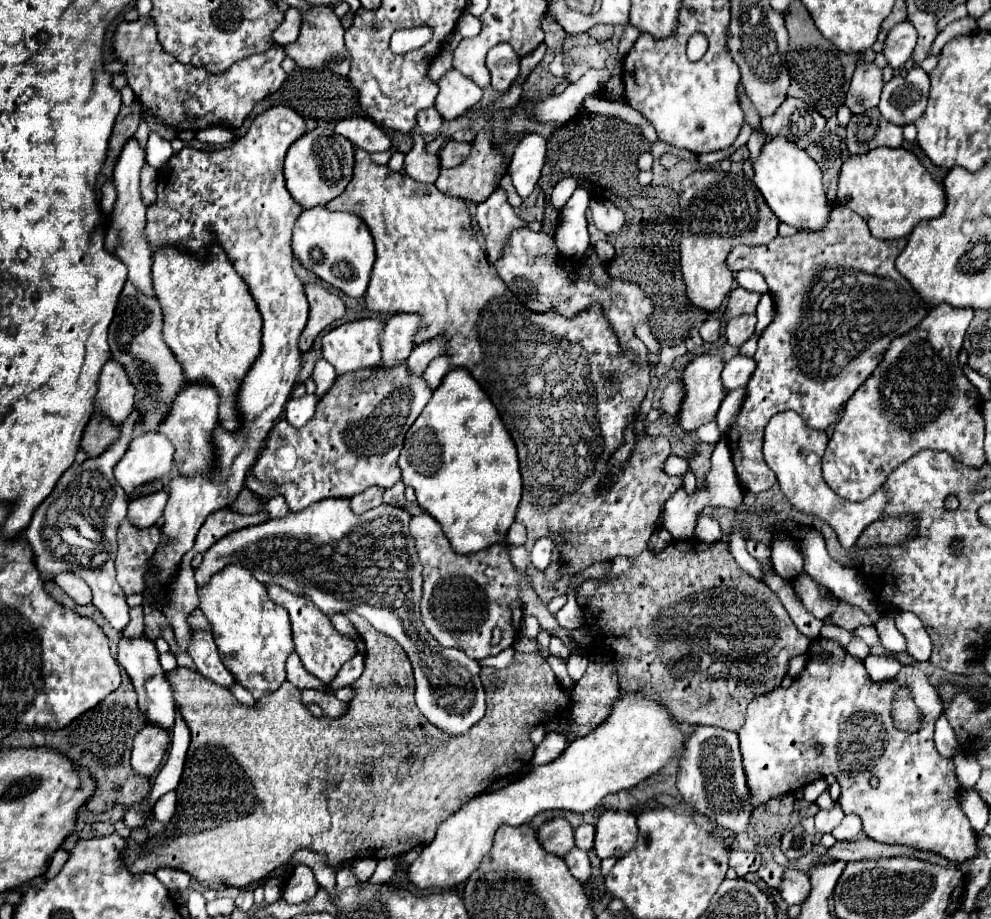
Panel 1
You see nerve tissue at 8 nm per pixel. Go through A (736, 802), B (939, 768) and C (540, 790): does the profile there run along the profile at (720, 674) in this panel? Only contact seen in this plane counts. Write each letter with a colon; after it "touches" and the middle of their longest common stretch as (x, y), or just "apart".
A: touches (717, 727)
B: touches (751, 702)
C: touches (670, 709)

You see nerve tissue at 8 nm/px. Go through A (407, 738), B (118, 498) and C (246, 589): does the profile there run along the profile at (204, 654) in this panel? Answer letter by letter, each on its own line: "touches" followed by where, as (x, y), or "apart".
A: touches (212, 680)
B: apart
C: touches (221, 657)

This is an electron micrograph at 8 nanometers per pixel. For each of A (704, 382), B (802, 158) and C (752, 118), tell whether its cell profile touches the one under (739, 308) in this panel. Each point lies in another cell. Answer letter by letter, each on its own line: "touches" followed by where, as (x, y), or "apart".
A: apart
B: apart
C: apart

